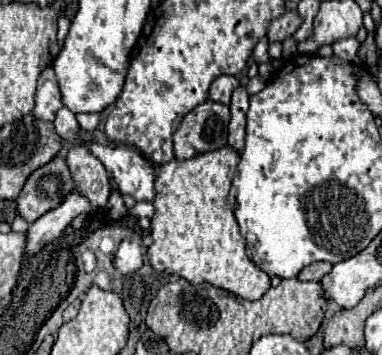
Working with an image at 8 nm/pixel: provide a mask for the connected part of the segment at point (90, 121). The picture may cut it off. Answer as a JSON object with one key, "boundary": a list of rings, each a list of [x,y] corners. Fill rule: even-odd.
{"boundary":[[[88,113],[88,115],[76,115],[78,123],[82,123],[82,129],[84,131],[94,131],[98,121],[100,121],[100,115],[98,113]]]}

